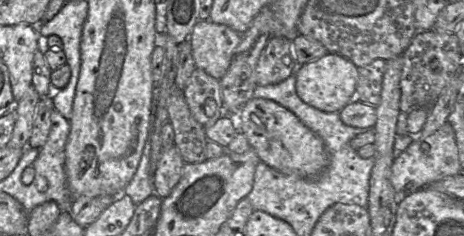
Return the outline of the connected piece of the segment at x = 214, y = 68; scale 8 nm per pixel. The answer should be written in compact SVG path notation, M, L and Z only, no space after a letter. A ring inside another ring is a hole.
M209 19L198 20L189 36L196 68L220 80L229 68L241 35Z

